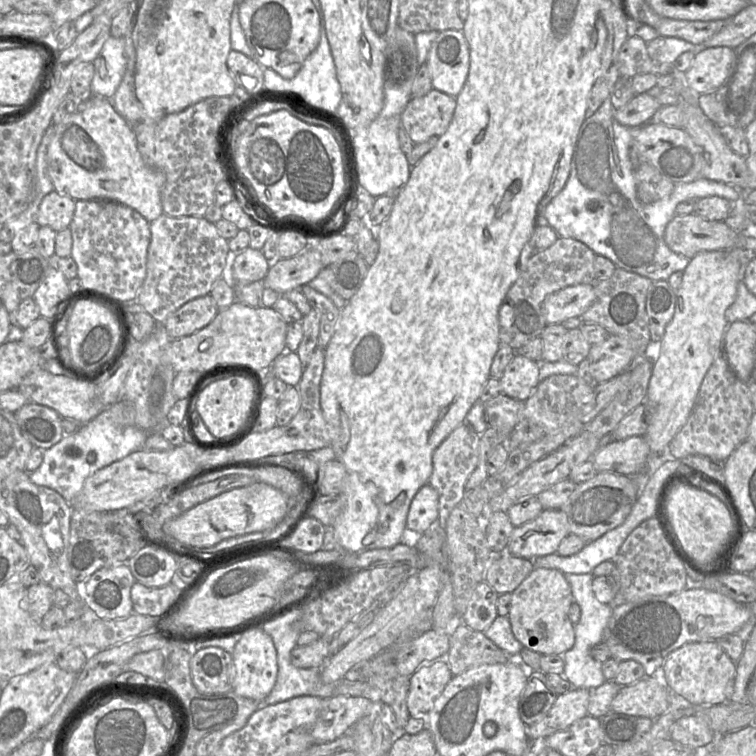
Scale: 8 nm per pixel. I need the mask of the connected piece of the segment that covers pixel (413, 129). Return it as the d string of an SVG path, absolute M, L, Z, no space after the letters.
M432 89L422 97L413 97L401 114L401 127L415 144L443 135L453 117L456 99Z

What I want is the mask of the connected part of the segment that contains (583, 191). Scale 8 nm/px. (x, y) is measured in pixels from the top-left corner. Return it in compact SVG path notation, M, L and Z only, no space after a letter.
M610 96L592 116L586 117L576 139L568 180L543 209L542 221L552 227L560 237L576 239L596 255L608 258L616 268L639 274L652 281L667 281L674 272L683 272L690 261L671 251L664 241L666 226L676 215L677 205L688 199L699 200L705 197L722 197L731 203L738 203L742 200L742 194L732 185L699 177L690 183L675 184L673 192L661 200L650 204L641 203L637 198L635 172L630 159L634 130L614 119Z

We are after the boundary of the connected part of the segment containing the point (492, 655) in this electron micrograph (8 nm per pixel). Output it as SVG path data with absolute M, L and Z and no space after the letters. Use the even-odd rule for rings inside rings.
M458 621L449 630L446 663L452 676L481 665L516 662L516 657L498 648L483 632L474 631Z

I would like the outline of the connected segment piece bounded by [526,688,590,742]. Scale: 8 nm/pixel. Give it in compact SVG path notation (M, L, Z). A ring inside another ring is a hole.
M571 688L567 693L558 695L547 714L539 722L526 727L526 735L529 741L543 741L545 738L566 729L575 721L587 716L589 694L589 690Z

